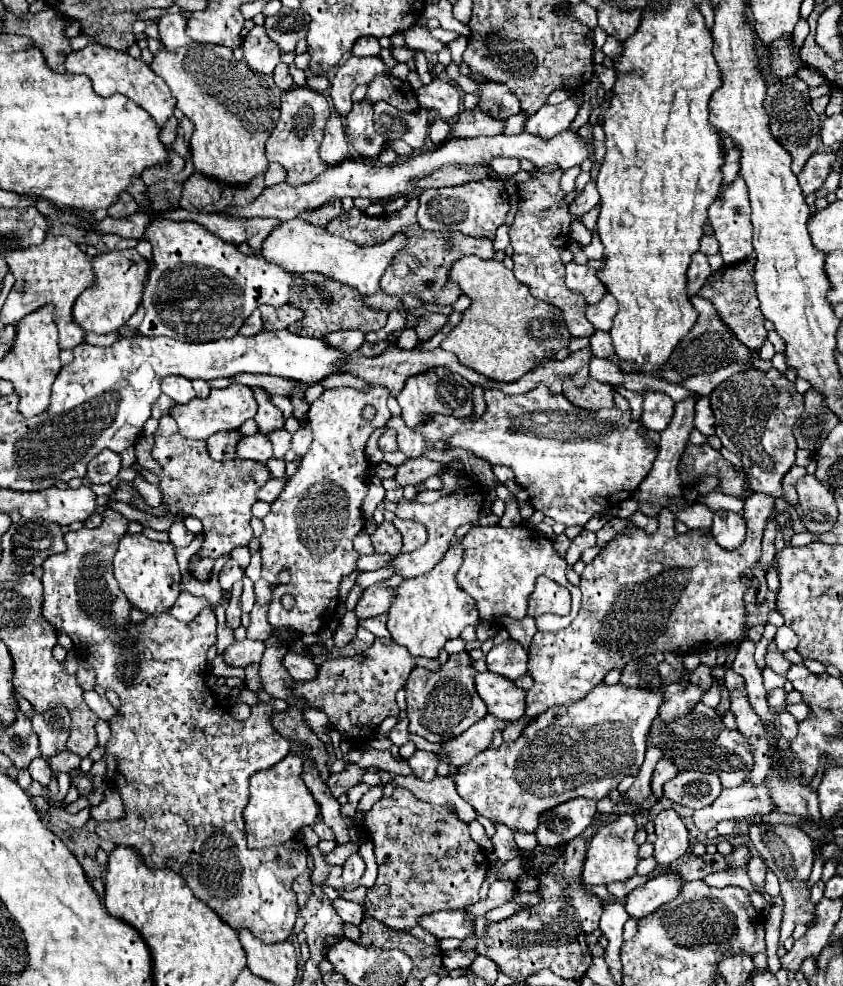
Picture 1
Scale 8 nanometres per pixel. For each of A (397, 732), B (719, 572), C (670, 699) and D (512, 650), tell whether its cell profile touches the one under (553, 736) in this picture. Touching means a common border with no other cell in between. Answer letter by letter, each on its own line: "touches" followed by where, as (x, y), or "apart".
A: apart
B: touches (566, 705)
C: touches (661, 702)
D: apart

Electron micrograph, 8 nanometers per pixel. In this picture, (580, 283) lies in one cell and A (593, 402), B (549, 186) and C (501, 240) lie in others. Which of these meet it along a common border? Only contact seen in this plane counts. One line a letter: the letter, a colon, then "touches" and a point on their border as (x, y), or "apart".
A: apart
B: touches (575, 293)
C: apart

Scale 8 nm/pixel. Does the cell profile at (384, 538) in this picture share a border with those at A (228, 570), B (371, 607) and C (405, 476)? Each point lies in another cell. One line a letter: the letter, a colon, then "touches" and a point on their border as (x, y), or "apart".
A: apart
B: apart
C: apart

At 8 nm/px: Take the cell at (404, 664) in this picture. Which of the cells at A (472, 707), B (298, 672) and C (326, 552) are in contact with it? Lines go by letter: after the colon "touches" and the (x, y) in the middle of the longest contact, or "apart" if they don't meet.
A: touches (408, 676)
B: touches (310, 679)
C: apart

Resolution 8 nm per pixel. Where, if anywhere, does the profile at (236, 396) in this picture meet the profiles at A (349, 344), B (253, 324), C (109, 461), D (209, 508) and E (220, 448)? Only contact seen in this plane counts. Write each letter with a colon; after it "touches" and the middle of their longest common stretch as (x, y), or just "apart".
A: apart
B: apart
C: apart
D: touches (180, 433)
E: touches (221, 431)

